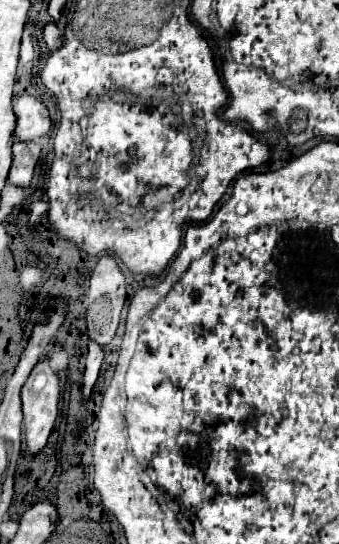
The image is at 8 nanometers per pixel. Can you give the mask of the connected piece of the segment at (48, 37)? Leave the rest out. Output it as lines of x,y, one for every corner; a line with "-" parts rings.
49,22
43,28
43,40
49,50
57,50
57,46
61,46
61,42
63,42
63,32
53,22

